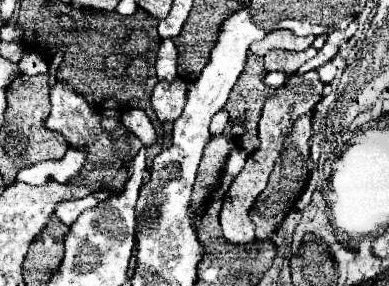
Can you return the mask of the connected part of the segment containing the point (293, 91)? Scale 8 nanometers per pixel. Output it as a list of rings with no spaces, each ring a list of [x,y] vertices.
[[[307,72],[303,76],[291,76],[281,88],[275,90],[275,94],[265,102],[263,106],[263,114],[259,120],[259,148],[255,152],[249,154],[245,168],[237,174],[235,182],[231,184],[231,188],[227,190],[225,198],[223,198],[223,210],[221,210],[221,228],[223,228],[223,236],[231,242],[231,244],[251,244],[255,240],[255,226],[251,222],[251,208],[253,202],[257,200],[259,192],[267,186],[267,178],[275,166],[275,160],[281,154],[283,142],[289,136],[295,120],[303,114],[309,114],[315,104],[321,100],[321,90],[323,84],[317,76],[317,72]]]

